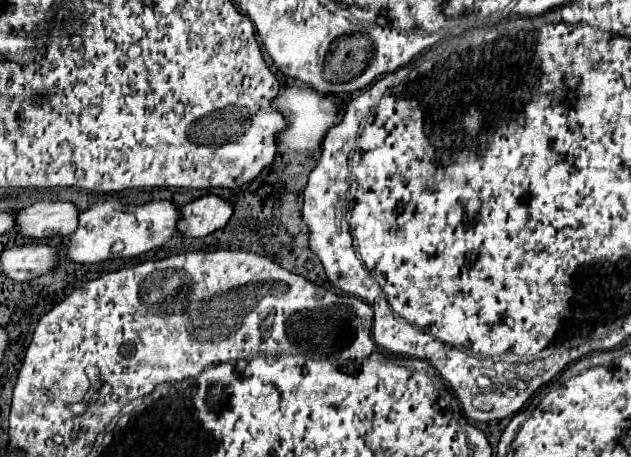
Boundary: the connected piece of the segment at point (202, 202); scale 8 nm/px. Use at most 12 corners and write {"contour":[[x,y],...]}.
{"contour":[[216,195],[180,209],[176,231],[206,237],[222,229],[232,205]]}

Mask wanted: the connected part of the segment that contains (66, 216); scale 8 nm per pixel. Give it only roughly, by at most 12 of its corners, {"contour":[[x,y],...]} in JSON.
{"contour":[[34,203],[14,217],[26,239],[66,237],[74,203]]}

